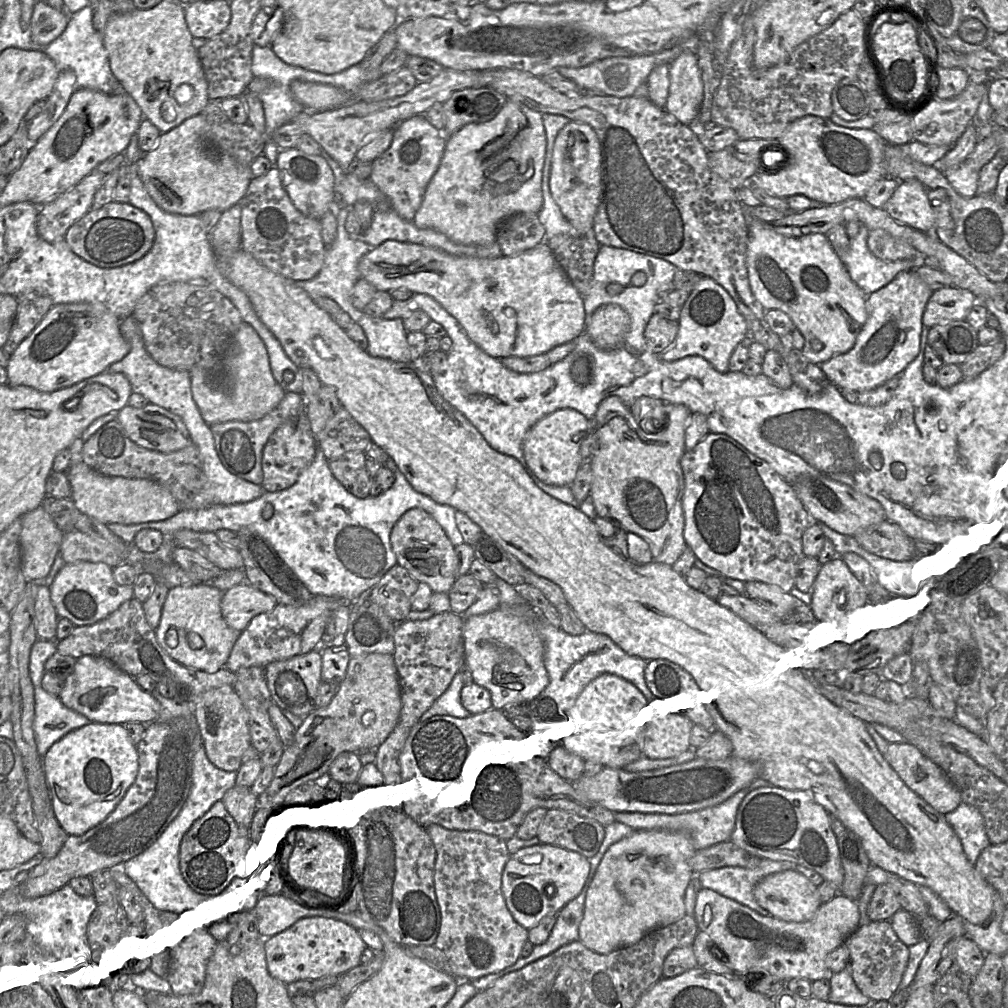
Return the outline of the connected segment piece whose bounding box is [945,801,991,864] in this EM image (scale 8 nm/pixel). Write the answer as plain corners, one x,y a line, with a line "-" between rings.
962,801
955,810
945,814
945,819
959,837
967,859
975,864
981,852
991,844
982,814
975,806

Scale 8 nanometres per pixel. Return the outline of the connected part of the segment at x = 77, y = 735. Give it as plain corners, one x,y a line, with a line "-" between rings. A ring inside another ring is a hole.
90,722
86,726
69,732
59,741
55,742
43,757
43,767
46,781
50,789
52,806
58,822
69,836
81,836
91,828
102,823
115,810
115,808
121,802
129,788
135,782
139,771
137,745
133,744
124,725

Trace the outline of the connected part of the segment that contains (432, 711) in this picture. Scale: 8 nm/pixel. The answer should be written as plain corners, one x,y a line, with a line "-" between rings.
460,671
454,676
448,689
423,714
420,721
435,722
441,720
443,715
460,719
470,715
461,703
461,690
464,687
462,674
463,672

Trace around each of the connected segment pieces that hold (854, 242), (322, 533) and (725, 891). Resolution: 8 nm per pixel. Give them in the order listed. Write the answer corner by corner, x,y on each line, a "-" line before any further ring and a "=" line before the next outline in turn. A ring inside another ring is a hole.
861,225
858,234
850,239
850,247
841,256
851,279
866,296
889,284
900,272
915,270
924,265
925,257
883,261
868,248
869,230
=
318,448
313,462
304,469
297,481
289,488
268,492
260,497
245,503
217,504
198,510
180,510
174,516
156,522
139,524
107,524
108,529
126,543
134,543
135,535
142,529
155,529
166,538
180,529
190,529
198,532
216,532
219,529
228,529
238,532
241,529
253,530
267,539
278,552
285,563
294,571
313,595
324,595
339,598
347,603
353,603
362,594
366,593
382,579
388,570
397,565
397,558
392,550
390,536
396,522
410,509
421,508
429,513
443,528
451,543
456,547
464,543
457,527
455,511
451,506
438,504
430,497
417,492
407,481
392,458
384,463
384,467
395,475
393,486
377,497
368,496
361,499
352,495
333,476
329,461
-
271,503
274,507
273,516
266,520
262,516
263,507
=
761,859
760,864
753,869
722,866
694,874
697,874
702,887
745,905
763,916
769,916
769,912
755,900
753,889
764,877
791,868
796,869
796,865
790,861

